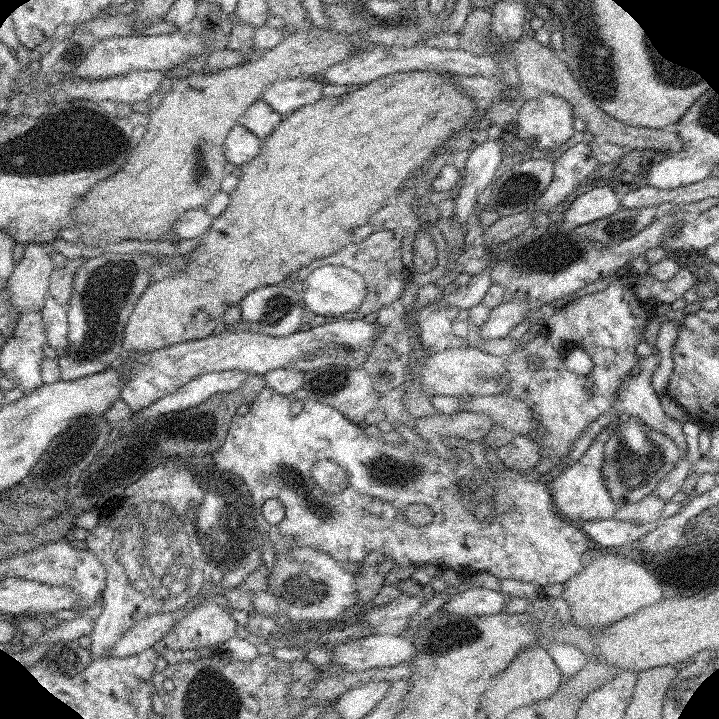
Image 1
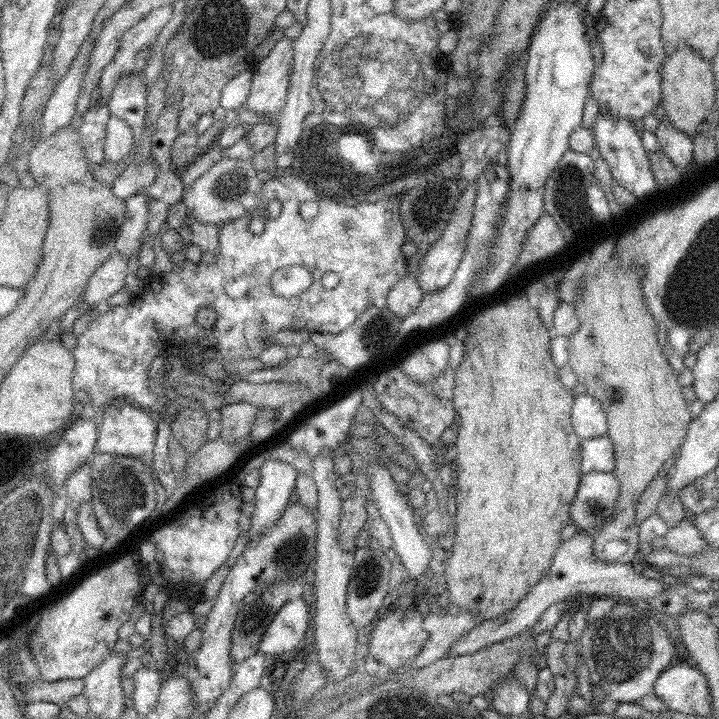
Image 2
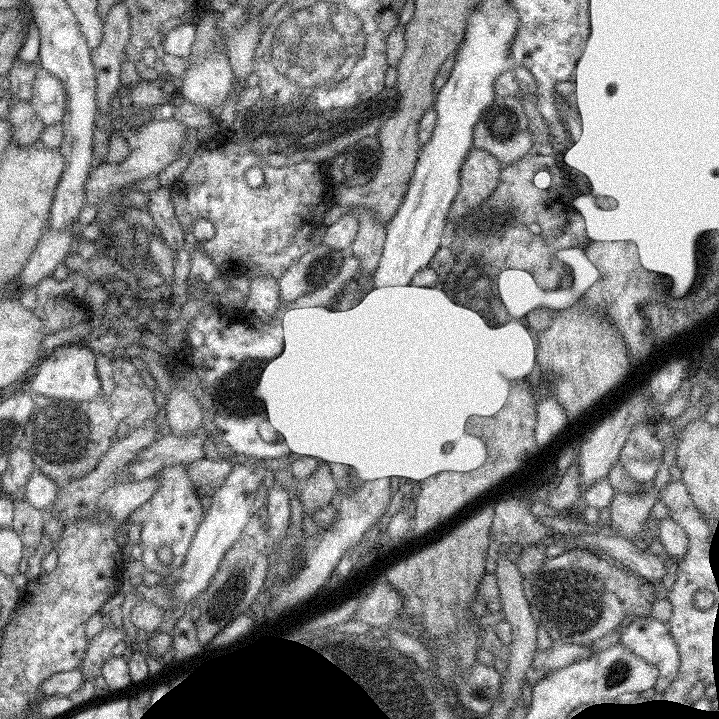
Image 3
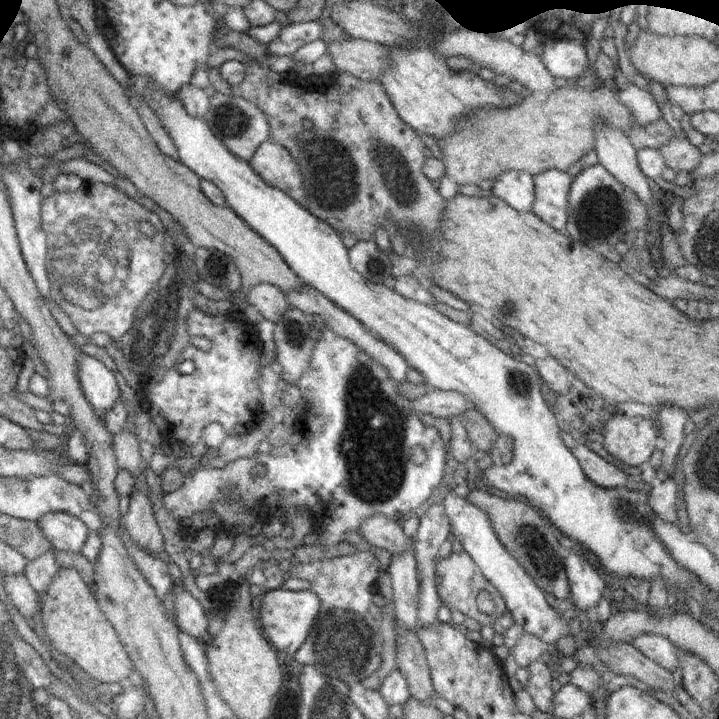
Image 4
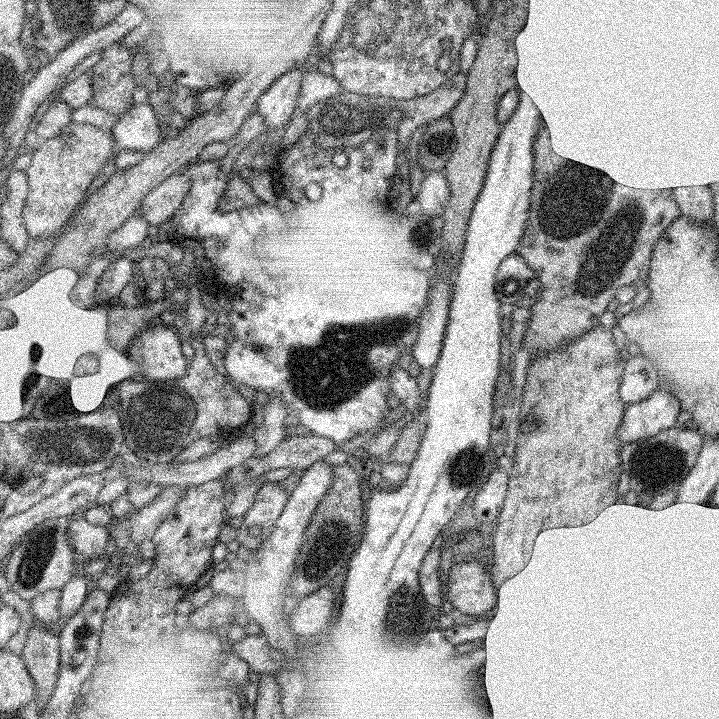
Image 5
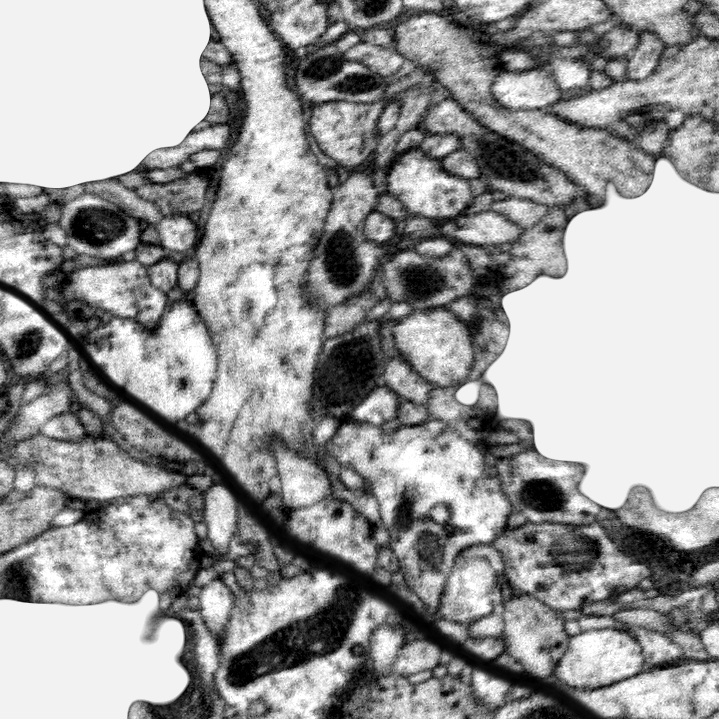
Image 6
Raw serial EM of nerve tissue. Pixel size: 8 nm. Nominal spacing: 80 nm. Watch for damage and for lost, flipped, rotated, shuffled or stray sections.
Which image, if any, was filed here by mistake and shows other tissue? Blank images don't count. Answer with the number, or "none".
6

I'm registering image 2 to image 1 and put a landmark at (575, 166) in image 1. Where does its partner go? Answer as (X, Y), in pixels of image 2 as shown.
(338, 635)

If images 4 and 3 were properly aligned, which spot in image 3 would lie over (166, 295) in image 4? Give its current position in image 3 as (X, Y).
(316, 128)

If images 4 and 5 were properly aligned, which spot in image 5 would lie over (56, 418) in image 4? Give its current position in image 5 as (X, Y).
(234, 66)

